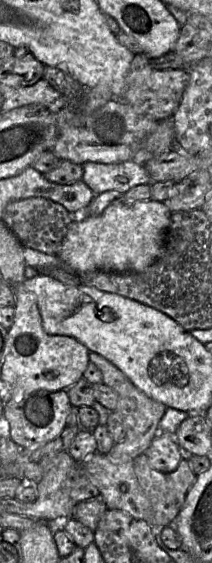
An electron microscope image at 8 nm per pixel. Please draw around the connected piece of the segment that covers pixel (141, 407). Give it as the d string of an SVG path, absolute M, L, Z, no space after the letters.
M90 352L89 360L102 372L102 383L114 389L118 394L118 403L115 410L122 419L126 433L125 439L122 442L115 443L108 454L121 460L134 460L139 455L145 454L153 439L161 431L160 421L168 407L148 397L119 368L103 356Z

